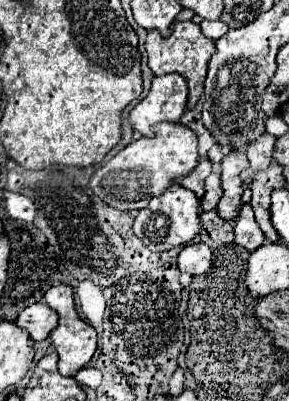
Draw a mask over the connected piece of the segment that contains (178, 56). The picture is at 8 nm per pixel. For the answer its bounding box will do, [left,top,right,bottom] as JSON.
[146,22,216,108]

